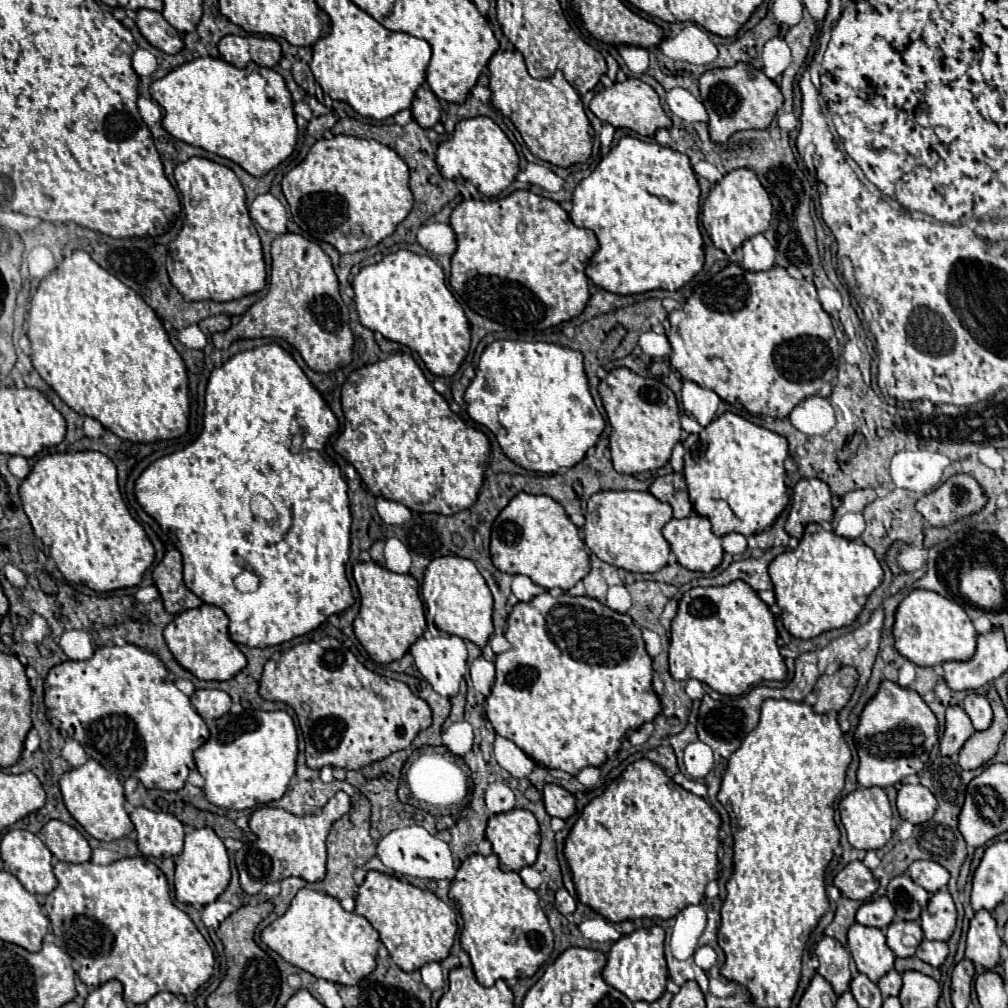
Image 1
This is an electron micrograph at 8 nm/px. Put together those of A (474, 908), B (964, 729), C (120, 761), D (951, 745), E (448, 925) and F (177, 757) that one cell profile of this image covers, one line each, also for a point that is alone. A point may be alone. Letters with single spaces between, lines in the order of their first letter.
A
B D
C F
E

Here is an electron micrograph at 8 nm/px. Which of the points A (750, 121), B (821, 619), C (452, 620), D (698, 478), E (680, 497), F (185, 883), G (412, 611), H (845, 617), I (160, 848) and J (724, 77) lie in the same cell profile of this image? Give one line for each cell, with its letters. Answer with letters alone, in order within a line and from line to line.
A J
B H
C
D
E
F
G
I

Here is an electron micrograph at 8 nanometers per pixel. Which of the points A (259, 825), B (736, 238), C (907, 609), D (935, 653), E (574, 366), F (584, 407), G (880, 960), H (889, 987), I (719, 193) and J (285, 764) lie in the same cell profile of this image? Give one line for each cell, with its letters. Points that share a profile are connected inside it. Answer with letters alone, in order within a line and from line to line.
A
B I
C D
E F
G
H
J

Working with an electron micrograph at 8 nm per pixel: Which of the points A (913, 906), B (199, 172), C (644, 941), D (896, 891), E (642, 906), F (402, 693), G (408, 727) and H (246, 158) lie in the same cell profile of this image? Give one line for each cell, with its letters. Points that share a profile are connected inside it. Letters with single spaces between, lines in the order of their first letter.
A D
B
C
E
F G
H

